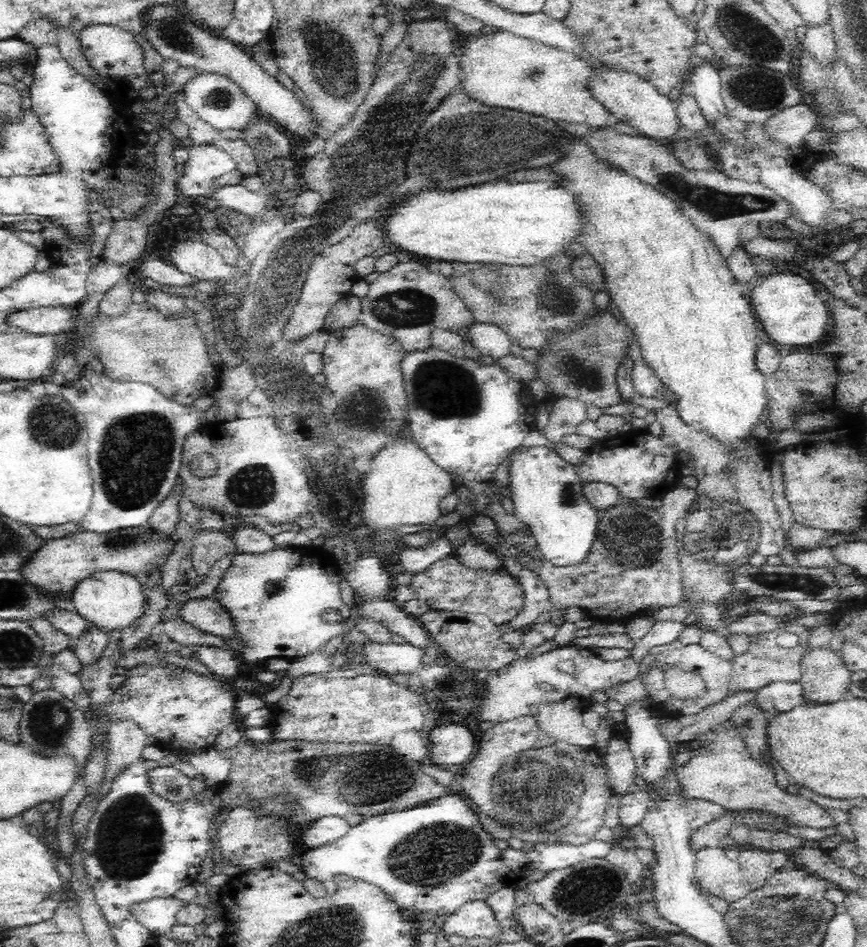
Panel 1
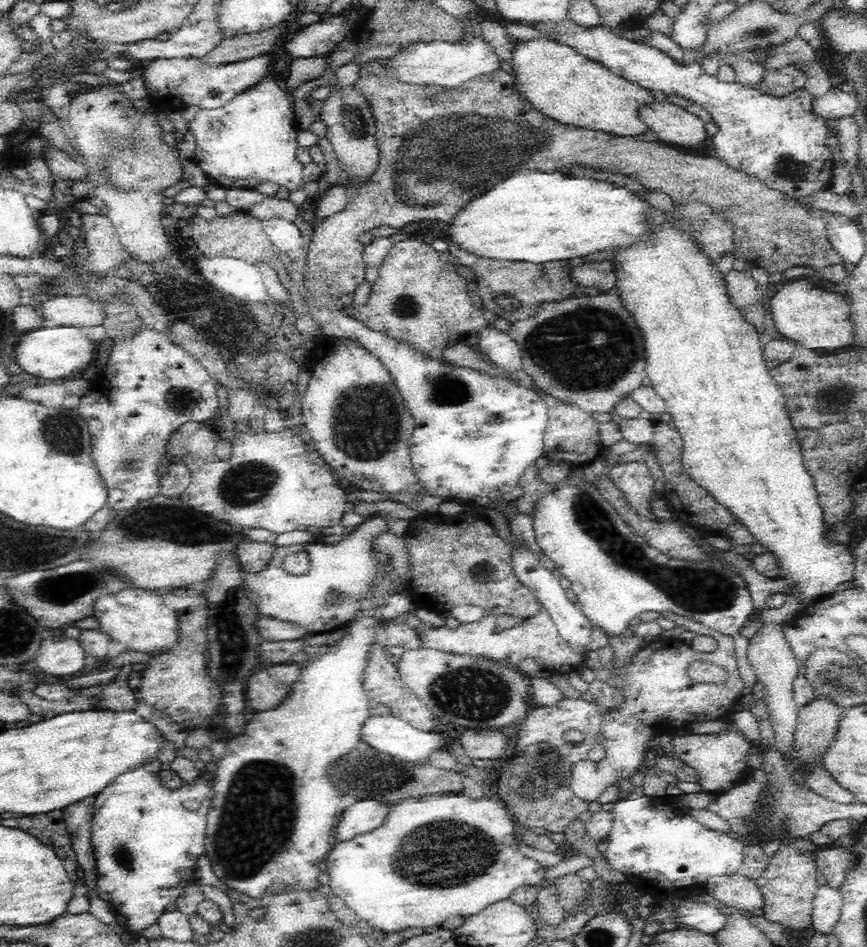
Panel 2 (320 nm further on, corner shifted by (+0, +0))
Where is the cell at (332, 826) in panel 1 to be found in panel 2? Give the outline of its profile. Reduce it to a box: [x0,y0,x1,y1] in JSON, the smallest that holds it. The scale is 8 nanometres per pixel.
[335,797,388,842]

